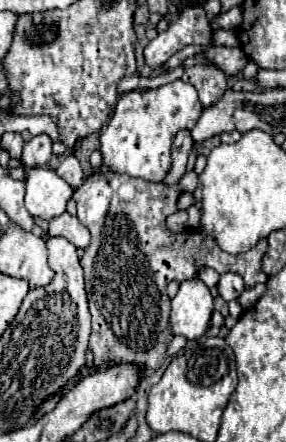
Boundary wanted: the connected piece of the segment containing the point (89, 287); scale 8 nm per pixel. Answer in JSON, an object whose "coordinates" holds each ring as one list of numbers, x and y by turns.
{"coordinates":[[95,171,91,177,83,181,79,189,73,191,73,199,77,201,77,217,79,221,91,231,91,247,83,251,81,267,85,271,85,291,91,311,91,337,89,337,89,349,95,355,95,367,103,369,107,361,113,363,137,363,141,369,141,375,153,373,163,361,165,361,165,349,167,343,173,339,169,335,169,311,171,311,171,299,167,295,167,283,169,281,185,281,193,279,201,267,211,267,217,273,225,271,237,271,245,277,245,285,253,287,257,283,265,283,267,275,261,271,261,257,267,251,267,239,263,239,259,245,255,245,251,251,243,255,229,255,213,243,213,239,197,233,197,231,185,231,179,235,173,235,165,227,167,215,176,212,177,199,183,191,193,191,197,187,197,173,187,171,179,183,165,185,165,183,151,183,143,179,133,179,129,175,119,175,115,171]]}

